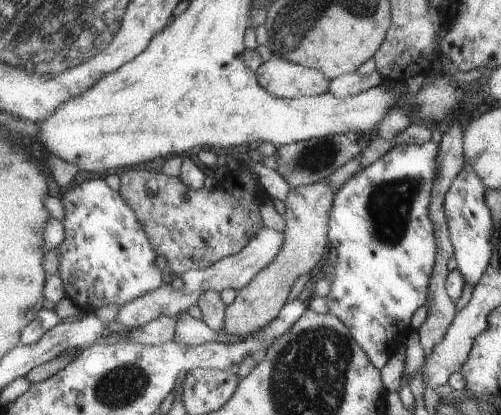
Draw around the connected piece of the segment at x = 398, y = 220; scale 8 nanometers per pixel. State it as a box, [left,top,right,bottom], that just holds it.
[323,138,440,370]

